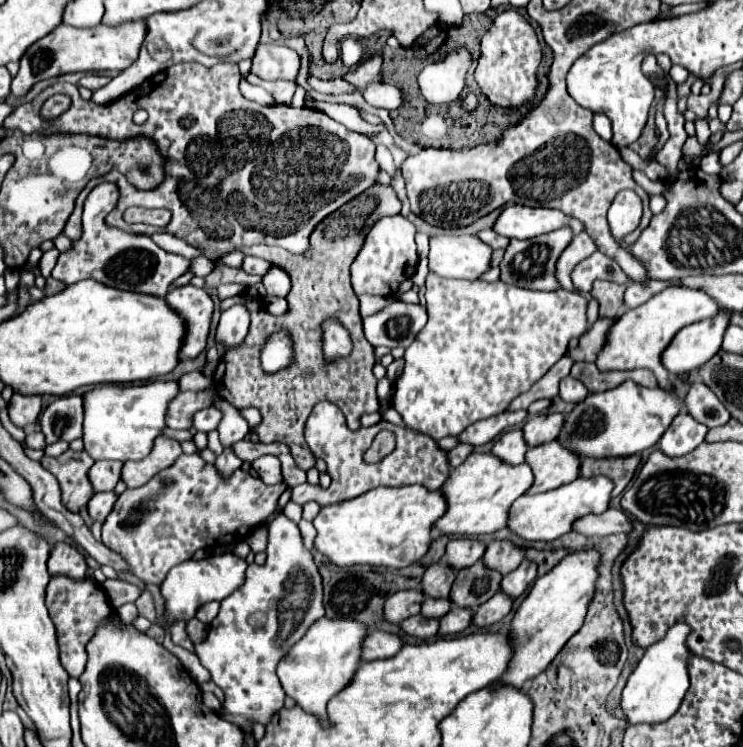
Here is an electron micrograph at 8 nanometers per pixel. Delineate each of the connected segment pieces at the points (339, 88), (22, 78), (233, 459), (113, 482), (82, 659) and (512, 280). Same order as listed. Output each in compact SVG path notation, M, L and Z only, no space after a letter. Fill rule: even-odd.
M310 76L308 82L313 90L323 94L338 95L356 91L356 87L345 82L341 78L324 81L314 76Z
M135 20L119 26L97 24L93 28L73 28L69 24L61 24L53 34L41 38L41 42L29 46L29 50L21 58L19 74L11 82L11 94L25 96L29 88L39 82L67 72L105 72L105 70L125 70L129 68L137 56L139 48L147 36L147 22Z
M225 448L223 450L223 454L221 456L217 456L217 460L215 460L215 468L217 468L217 472L219 472L219 476L221 478L229 478L229 474L233 474L235 470L239 470L241 468L241 460L233 454L233 450L231 448Z
M113 460L95 462L89 470L89 480L91 480L95 492L113 490L117 486L117 482L121 480L121 468L123 468L123 462L113 462ZM105 486L111 486L111 488L105 488Z
M55 574L47 584L47 608L57 626L59 646L61 646L61 662L70 677L79 678L87 662L87 642L95 636L97 628L113 614L113 606L105 594L105 588L93 580L73 580L65 574Z
M563 226L559 230L553 230L549 234L541 234L537 238L529 238L529 240L511 240L509 248L505 250L505 256L499 264L501 268L501 280L507 284L515 284L521 288L529 288L529 290L555 290L557 280L555 280L555 262L561 256L561 252L569 246L569 242L573 240L573 232L569 226Z

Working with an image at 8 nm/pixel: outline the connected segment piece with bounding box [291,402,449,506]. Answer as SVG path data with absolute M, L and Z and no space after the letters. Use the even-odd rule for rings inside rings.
M319 402L305 426L305 440L311 448L311 452L325 460L329 476L331 476L331 486L323 490L321 486L311 486L311 484L301 484L291 490L291 500L297 504L305 504L309 500L319 502L321 506L337 504L343 500L357 498L377 486L409 486L409 484L423 484L427 490L439 490L443 482L449 476L449 462L447 454L439 450L437 442L421 432L405 430L399 426L389 424L387 420L381 420L379 424L371 428L359 428L357 432L351 432L346 424L344 414L337 406L331 402ZM379 430L391 430L395 434L397 446L391 454L387 454L381 462L377 464L365 464L363 454L371 446L373 438L377 436Z

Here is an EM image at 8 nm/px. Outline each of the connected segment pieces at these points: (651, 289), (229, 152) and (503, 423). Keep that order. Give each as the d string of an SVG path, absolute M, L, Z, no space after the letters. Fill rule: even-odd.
M649 282L649 286L637 286L637 284L629 284L625 290L625 304L627 308L637 308L639 304L647 302L653 294L661 292L667 284L665 282Z
M221 62L213 68L175 64L105 106L83 100L73 84L57 82L47 86L33 102L21 104L5 118L3 126L5 130L23 130L25 134L93 134L113 140L145 134L159 148L169 146L167 176L155 190L137 190L119 172L91 179L79 194L63 230L71 240L77 240L81 234L81 214L87 194L101 182L113 182L119 188L119 202L107 216L109 226L147 236L167 232L203 248L211 260L237 246L251 244L305 252L309 248L309 234L321 218L327 218L377 182L379 164L373 142L307 106L259 106L245 100L239 84L235 84L235 70L239 70L235 62ZM53 94L67 94L71 106L59 118L43 120L41 106ZM137 108L149 112L147 122L141 126L133 122ZM347 164L351 164L351 172ZM129 206L167 208L173 218L161 230L145 224L127 224L123 212Z
M519 410L519 412L503 412L499 416L487 418L487 422L477 422L477 424L469 426L457 438L459 438L461 444L471 444L473 448L481 448L481 446L493 442L503 430L525 422L525 418L527 418L527 412L525 410Z

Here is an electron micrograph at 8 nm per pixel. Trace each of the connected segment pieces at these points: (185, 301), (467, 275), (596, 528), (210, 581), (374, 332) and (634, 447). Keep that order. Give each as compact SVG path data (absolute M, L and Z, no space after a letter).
M187 284L181 288L171 288L165 300L185 318L185 322L189 322L189 336L185 336L181 358L197 358L207 348L207 336L213 316L211 296L207 294L207 290Z
M431 236L429 270L441 278L477 280L489 270L491 248L477 236Z
M609 508L607 512L599 516L585 516L573 524L575 532L581 532L585 536L609 536L609 534L629 534L633 530L631 520L623 510L613 510Z
M223 554L223 556L207 556L205 560L189 560L173 570L169 570L165 582L161 584L161 592L165 598L165 608L167 608L167 620L191 620L195 612L207 604L207 602L221 602L229 594L233 594L241 584L245 582L245 568L247 562L237 558L235 554Z
M391 302L381 312L363 318L363 332L373 348L377 346L407 348L415 340L415 336L423 330L425 322L427 312L423 306Z
M627 380L617 388L589 394L583 402L579 402L575 410L567 414L559 440L561 444L575 450L579 456L605 458L639 454L659 442L673 418L681 412L681 408L683 394L677 386L671 390L665 390L661 386L645 388L635 384L633 380Z

